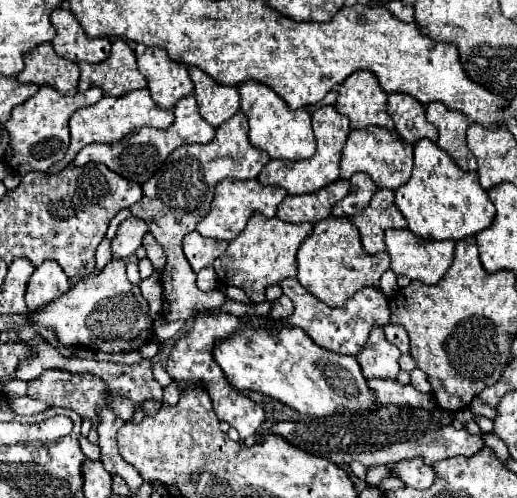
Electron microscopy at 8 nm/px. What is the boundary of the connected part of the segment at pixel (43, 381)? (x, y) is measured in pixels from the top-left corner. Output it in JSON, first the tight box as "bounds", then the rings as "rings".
{"bounds":[28,371,106,427],"rings":[[[46,371],[42,377],[28,381],[28,397],[72,409],[80,417],[88,417],[96,427],[96,411],[104,405],[106,391],[98,377]]]}

